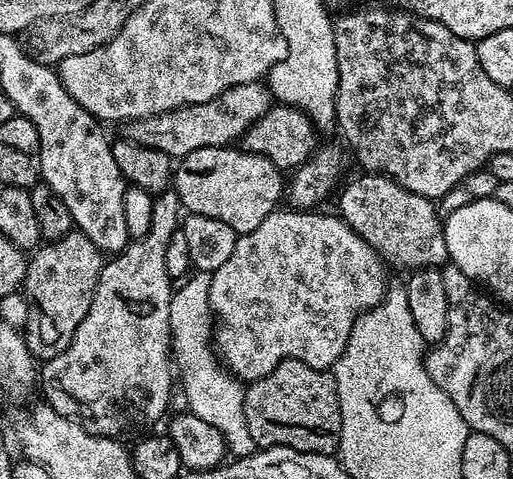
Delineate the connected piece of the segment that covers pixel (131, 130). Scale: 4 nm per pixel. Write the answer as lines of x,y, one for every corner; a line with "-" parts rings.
248,82
235,88
227,88
227,92
203,104
191,104
146,118
133,118
120,127
120,137
124,141
134,142
145,148
155,148
171,159
180,160
199,148
233,146
245,135
247,128
251,128
255,120
259,120
268,112
270,105
268,85

